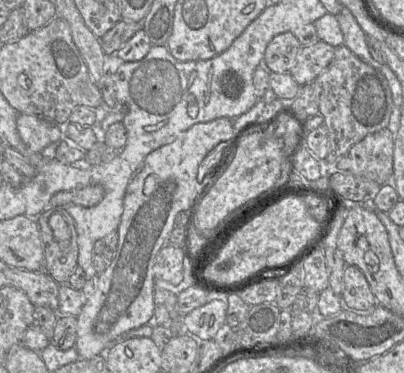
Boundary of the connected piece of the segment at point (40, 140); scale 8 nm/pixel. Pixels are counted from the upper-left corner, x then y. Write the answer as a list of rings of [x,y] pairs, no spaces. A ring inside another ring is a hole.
[[[19,114],[16,125],[31,153],[40,153],[49,144],[58,143],[63,138],[63,126],[34,115]]]

